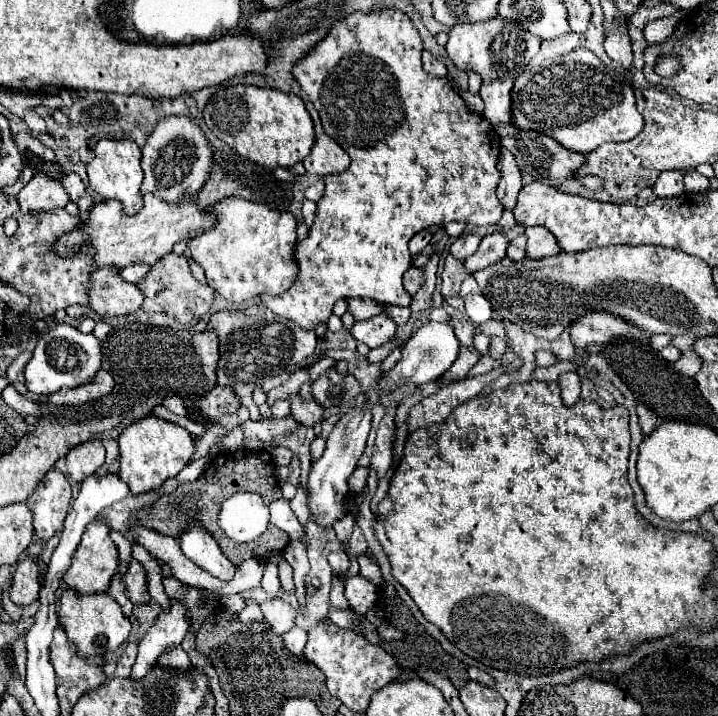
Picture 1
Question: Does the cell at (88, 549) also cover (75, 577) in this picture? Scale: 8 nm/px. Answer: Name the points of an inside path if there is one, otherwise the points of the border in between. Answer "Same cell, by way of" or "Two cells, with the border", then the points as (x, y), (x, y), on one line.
Same cell, by way of (82, 563)

